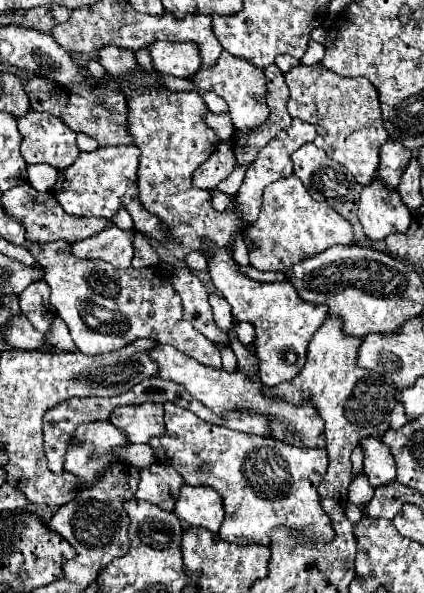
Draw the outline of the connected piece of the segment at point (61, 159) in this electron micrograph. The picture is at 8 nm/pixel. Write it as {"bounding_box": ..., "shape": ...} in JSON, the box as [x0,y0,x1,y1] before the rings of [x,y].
{"bounding_box":[17,111,79,171],"shape":[[[29,111],[17,121],[23,135],[21,157],[25,163],[47,163],[57,171],[75,163],[79,155],[75,135],[61,119]]]}

